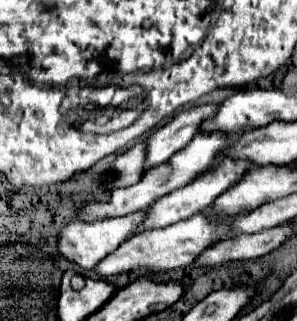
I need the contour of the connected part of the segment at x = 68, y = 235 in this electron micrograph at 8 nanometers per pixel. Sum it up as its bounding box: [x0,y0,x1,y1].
[60,211,148,269]

